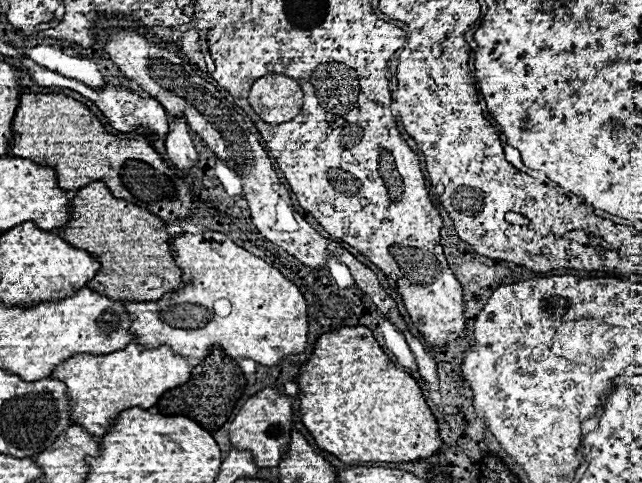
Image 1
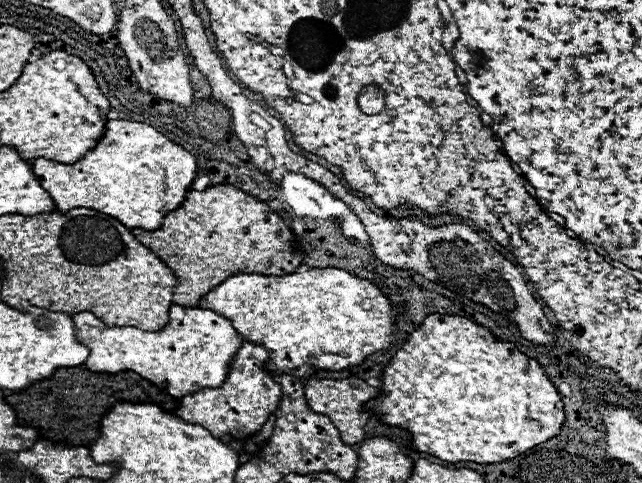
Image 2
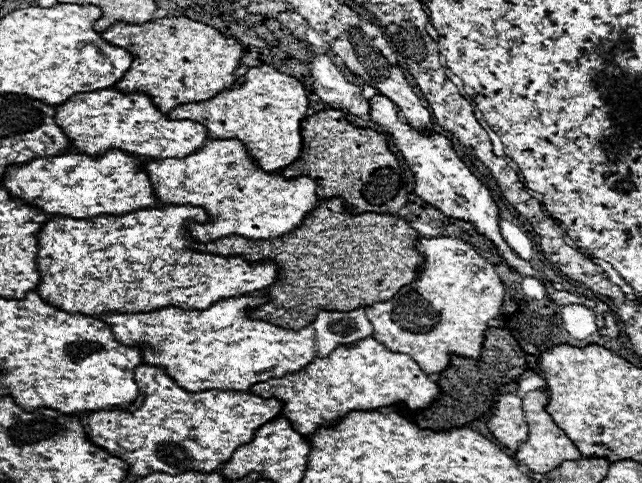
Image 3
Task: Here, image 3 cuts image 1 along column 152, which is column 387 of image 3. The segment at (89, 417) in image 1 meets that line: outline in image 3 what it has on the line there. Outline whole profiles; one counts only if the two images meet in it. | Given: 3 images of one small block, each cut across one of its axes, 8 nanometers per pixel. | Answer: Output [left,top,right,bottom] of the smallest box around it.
[250,338,440,436]

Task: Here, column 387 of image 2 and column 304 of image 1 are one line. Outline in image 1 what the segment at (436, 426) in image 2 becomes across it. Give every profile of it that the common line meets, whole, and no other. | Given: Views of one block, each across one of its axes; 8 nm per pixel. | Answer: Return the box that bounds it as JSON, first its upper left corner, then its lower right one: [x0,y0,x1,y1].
[296,326,442,464]

